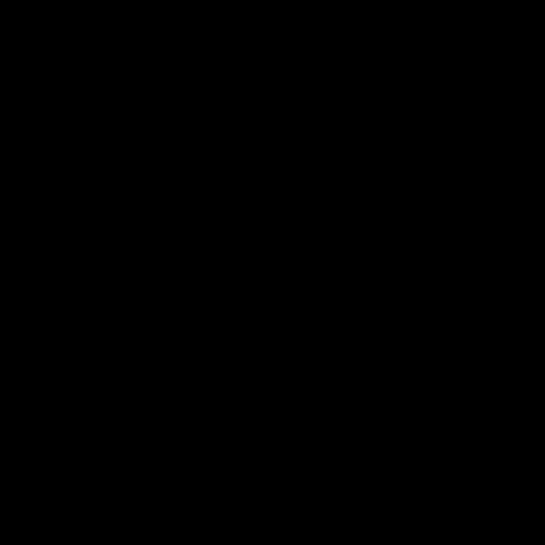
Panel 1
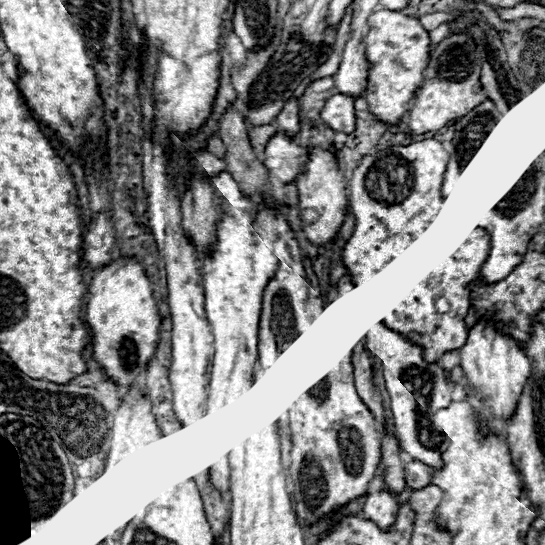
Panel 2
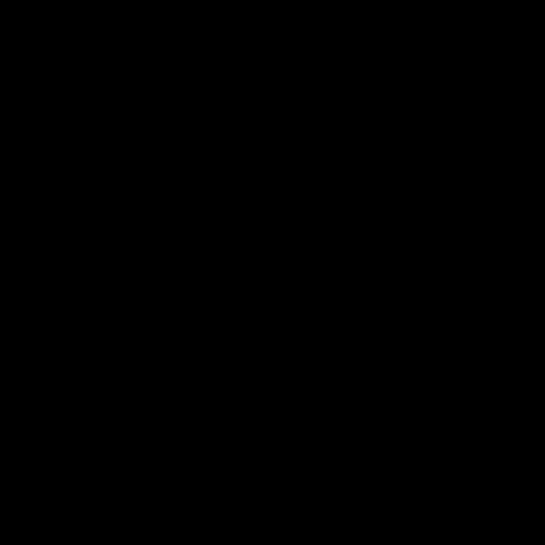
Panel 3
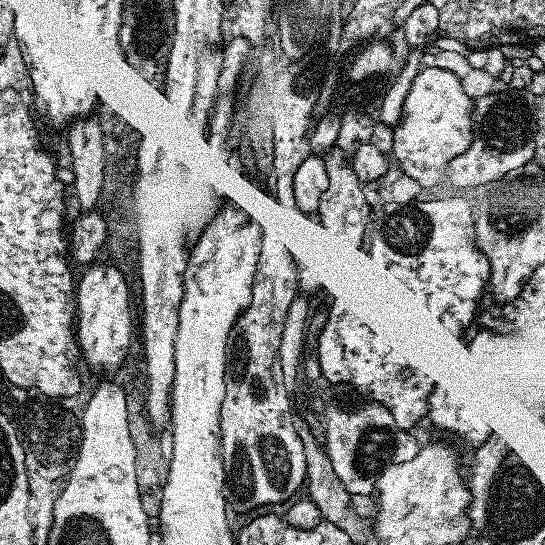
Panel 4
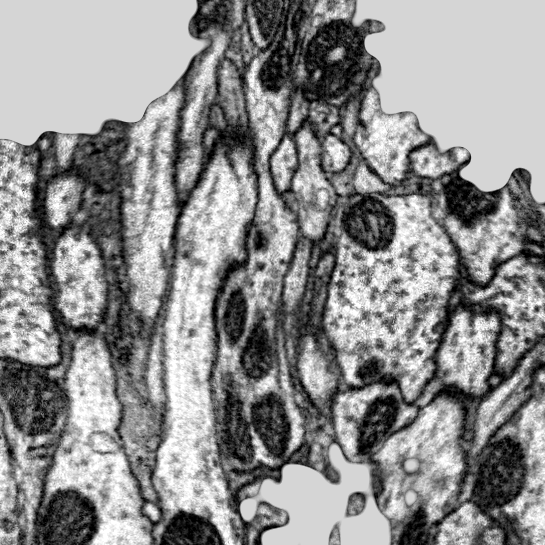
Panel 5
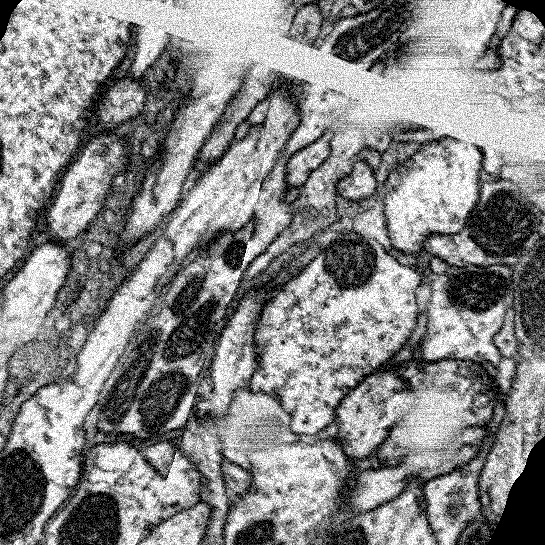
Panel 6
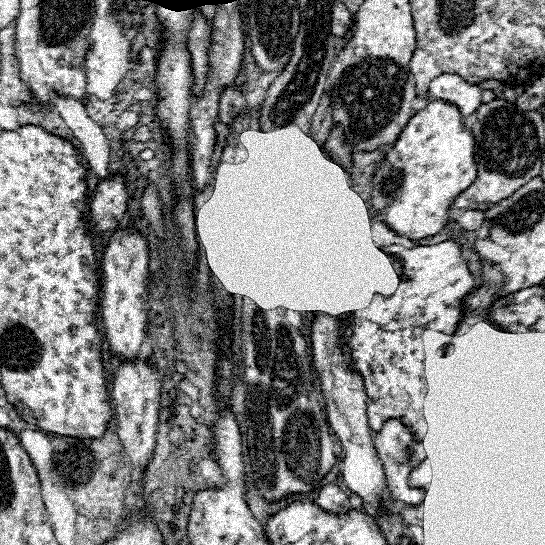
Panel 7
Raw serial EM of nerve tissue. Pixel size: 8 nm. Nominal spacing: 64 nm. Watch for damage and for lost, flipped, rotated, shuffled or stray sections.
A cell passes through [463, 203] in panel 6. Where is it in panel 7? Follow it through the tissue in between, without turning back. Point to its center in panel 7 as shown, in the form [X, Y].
[429, 166]

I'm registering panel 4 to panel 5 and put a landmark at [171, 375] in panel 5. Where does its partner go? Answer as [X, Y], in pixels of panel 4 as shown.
[182, 403]

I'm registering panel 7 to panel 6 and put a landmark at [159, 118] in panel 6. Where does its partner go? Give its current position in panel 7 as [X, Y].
[148, 199]

